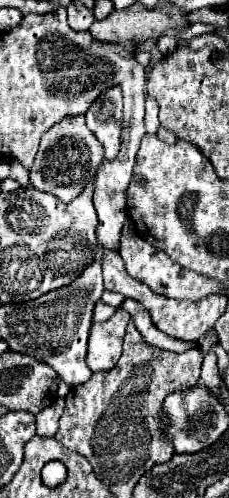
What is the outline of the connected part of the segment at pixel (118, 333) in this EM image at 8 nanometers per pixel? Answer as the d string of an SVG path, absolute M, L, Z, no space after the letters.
M118 309L108 321L92 325L86 357L86 363L92 371L110 371L110 367L114 367L114 363L120 359L128 319L128 311Z

